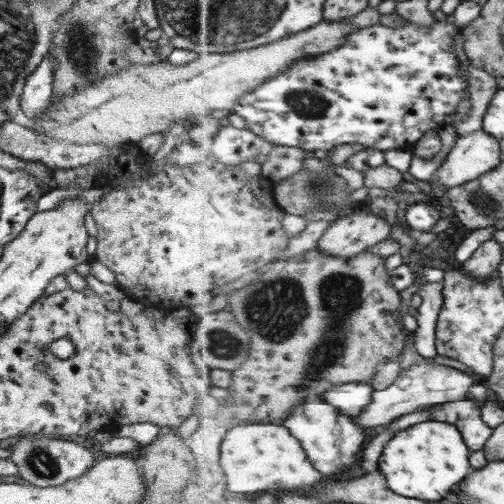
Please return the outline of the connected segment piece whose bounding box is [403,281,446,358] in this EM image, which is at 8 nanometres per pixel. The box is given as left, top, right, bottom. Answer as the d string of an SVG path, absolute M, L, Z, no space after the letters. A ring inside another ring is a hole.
M438 281L421 286L417 294L422 298L422 303L417 308L417 316L411 316L404 310L404 327L413 333L412 340L416 350L426 358L433 358L438 354L436 328L444 303L445 283L446 281Z

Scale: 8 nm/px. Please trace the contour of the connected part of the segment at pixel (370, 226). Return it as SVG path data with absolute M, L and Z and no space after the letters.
M364 211L340 217L331 223L317 242L317 249L333 256L354 257L389 237L389 221Z

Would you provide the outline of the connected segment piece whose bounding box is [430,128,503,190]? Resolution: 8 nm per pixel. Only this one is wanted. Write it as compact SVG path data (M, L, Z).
M484 128L459 136L455 147L430 180L432 190L449 190L495 170L502 162L499 140Z

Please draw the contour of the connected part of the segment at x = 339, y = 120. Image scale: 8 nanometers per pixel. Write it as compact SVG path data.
M435 20L435 24L430 28L410 22L396 27L387 27L380 24L378 26L365 27L347 37L347 41L345 41L343 47L339 47L325 55L312 56L311 58L301 60L301 62L298 60L291 64L291 67L281 73L281 75L265 81L257 89L248 92L240 100L240 103L235 106L233 112L240 114L247 121L249 129L256 132L259 136L264 136L265 140L270 141L271 144L275 144L276 146L301 148L306 152L321 150L323 153L343 144L359 144L366 148L370 147L383 152L387 152L387 150L403 150L403 146L415 144L415 142L422 140L423 135L427 134L427 130L433 130L433 124L441 124L443 126L445 120L447 120L445 114L455 112L457 106L465 98L465 84L451 84L451 82L463 82L464 80L459 76L461 62L457 59L457 54L455 54L454 50L453 38L459 33L460 30L457 30L456 26L453 23L447 22L447 20L443 22Z

